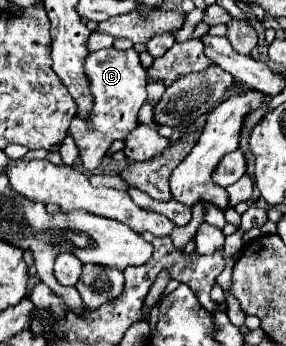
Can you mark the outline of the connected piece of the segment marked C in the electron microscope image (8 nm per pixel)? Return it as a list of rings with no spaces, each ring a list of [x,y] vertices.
[[[114,47],[90,53],[84,69],[90,79],[90,91],[94,95],[94,109],[90,113],[88,123],[74,117],[68,133],[74,137],[80,149],[80,159],[84,163],[84,169],[92,171],[106,155],[114,139],[124,139],[132,129],[138,127],[138,111],[146,101],[146,73],[134,49],[120,51]]]

